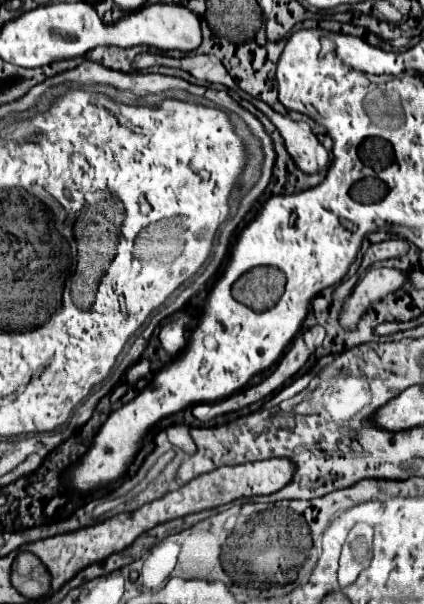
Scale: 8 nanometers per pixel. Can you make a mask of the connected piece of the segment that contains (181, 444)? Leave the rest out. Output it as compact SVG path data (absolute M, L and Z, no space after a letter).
M186 425L170 427L166 433L168 433L168 441L170 441L170 443L176 443L178 449L186 451L188 455L194 455L194 453L196 453L196 443L194 443L194 439L192 439L192 435L190 435L190 429L188 429Z

